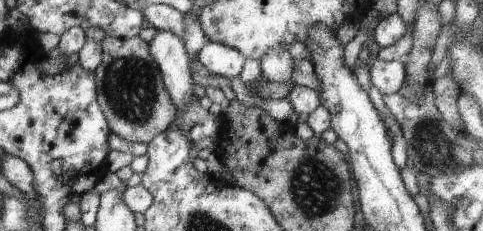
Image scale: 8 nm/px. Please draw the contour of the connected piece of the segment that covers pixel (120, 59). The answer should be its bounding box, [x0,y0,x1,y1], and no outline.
[94,35,177,143]

